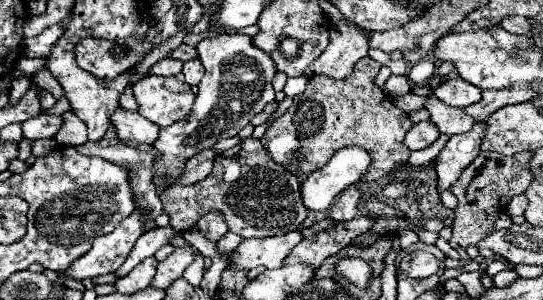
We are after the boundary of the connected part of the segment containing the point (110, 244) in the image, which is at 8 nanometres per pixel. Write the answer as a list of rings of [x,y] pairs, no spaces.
[[[135,210],[111,234],[93,240],[93,248],[85,256],[73,260],[73,264],[63,272],[63,276],[85,280],[85,278],[95,278],[99,274],[115,272],[125,262],[135,240],[143,232],[145,230],[141,226],[141,212]]]

